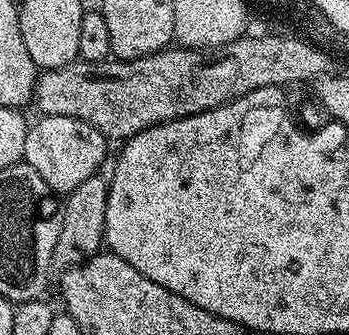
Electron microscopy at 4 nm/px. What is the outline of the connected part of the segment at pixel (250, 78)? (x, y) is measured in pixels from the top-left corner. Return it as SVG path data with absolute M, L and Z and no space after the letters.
M247 33L234 39L232 43L225 44L214 53L208 53L203 49L184 49L175 45L170 49L159 51L156 55L147 55L144 59L106 63L76 61L52 71L44 70L35 80L33 107L39 110L40 116L77 117L77 121L93 125L93 129L106 135L108 140L126 141L150 127L159 127L162 123L205 113L214 107L231 103L237 97L245 97L245 93L253 93L253 89L266 87L287 89L292 85L307 85L303 83L318 81L332 70L330 69L332 56L307 42L303 37L285 39L281 35L251 34Z

